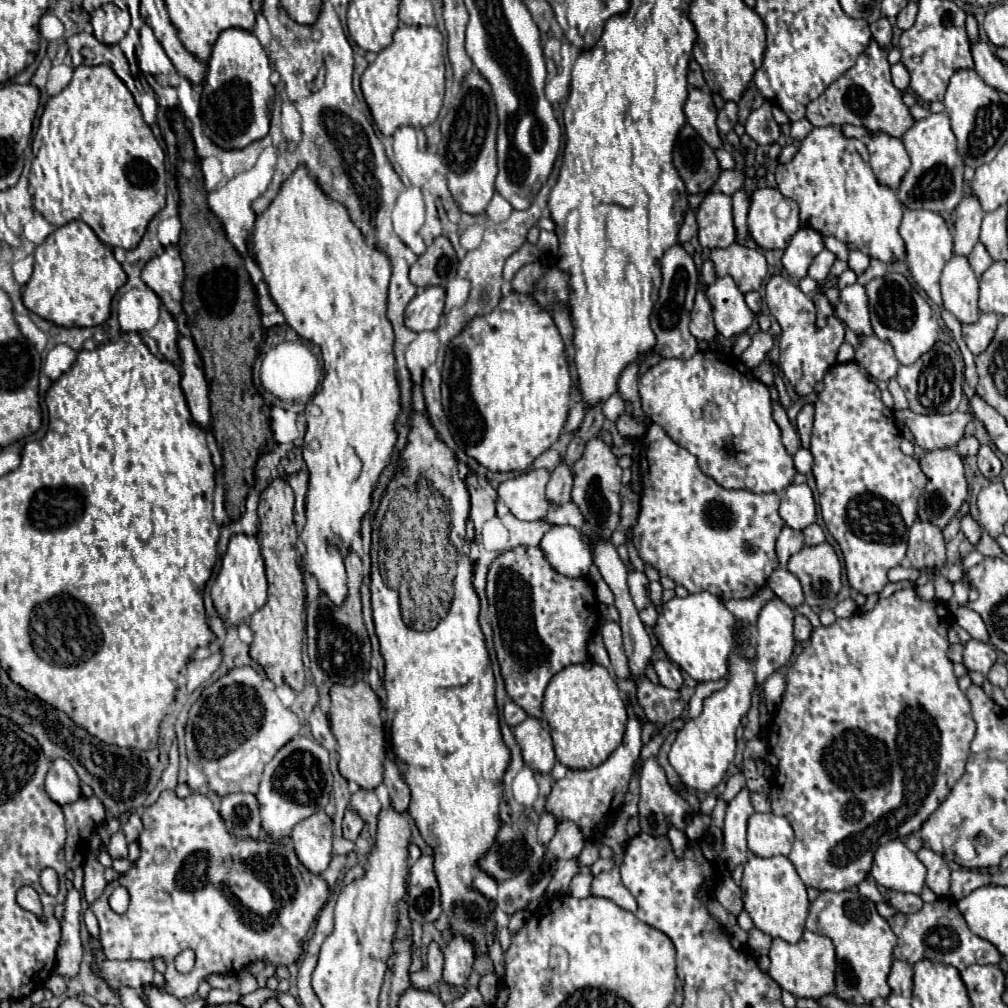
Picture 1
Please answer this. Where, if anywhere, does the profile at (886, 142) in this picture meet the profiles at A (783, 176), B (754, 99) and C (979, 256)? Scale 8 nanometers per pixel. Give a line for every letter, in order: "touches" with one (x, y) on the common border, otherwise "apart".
A: touches (873, 170)
B: apart
C: apart

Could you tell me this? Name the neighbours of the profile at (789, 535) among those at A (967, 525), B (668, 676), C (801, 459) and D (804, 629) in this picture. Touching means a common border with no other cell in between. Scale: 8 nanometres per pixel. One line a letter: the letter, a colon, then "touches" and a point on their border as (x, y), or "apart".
A: apart
B: apart
C: apart
D: apart

